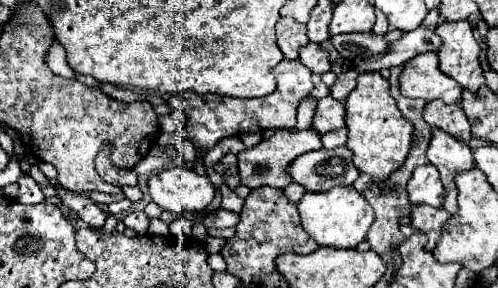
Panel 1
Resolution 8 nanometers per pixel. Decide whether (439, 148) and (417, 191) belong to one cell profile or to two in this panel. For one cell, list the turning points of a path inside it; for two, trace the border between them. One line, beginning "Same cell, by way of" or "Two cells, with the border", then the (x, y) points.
Two cells, with the border (429, 163), (432, 163), (434, 166), (436, 166), (440, 174), (441, 182), (446, 190), (446, 197), (444, 199), (443, 208)

